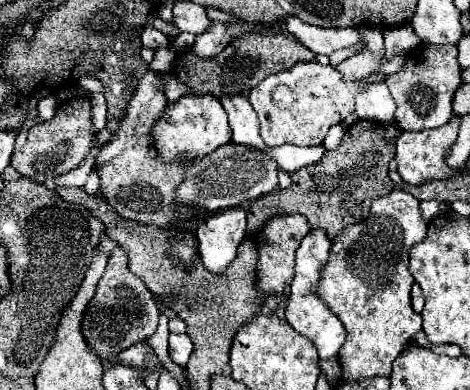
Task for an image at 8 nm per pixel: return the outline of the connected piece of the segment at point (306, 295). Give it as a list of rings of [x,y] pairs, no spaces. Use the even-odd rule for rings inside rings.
[[[313,230],[301,240],[301,244],[297,248],[297,264],[295,264],[295,278],[293,278],[293,284],[291,284],[291,298],[289,298],[289,304],[285,308],[285,316],[287,316],[289,326],[293,326],[299,334],[311,338],[317,344],[320,360],[327,360],[336,356],[341,344],[345,342],[343,324],[327,308],[327,304],[321,302],[321,298],[313,294],[313,288],[315,288],[315,284],[319,280],[319,270],[327,262],[329,246],[331,246],[331,242],[323,234],[323,230]]]

